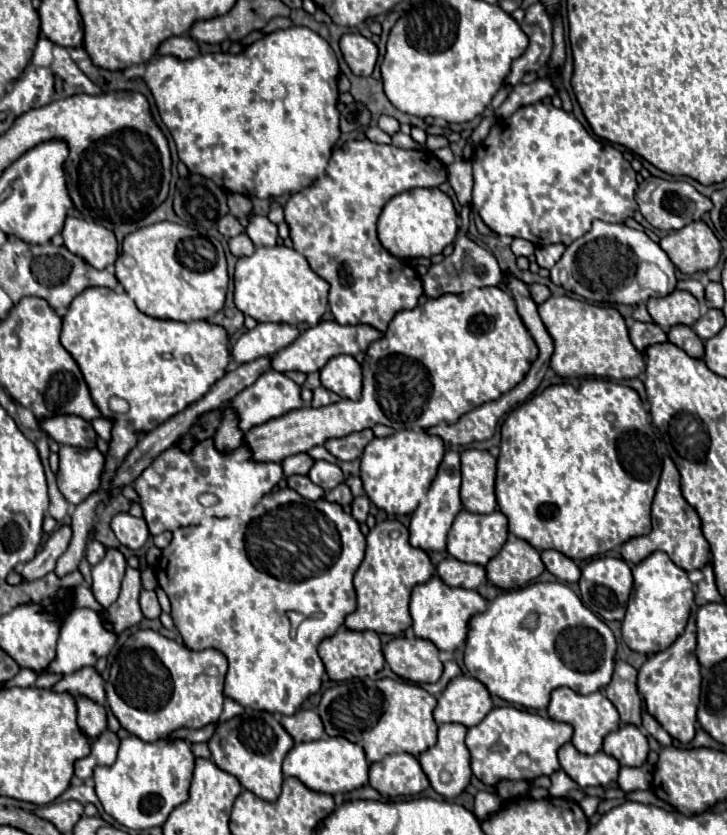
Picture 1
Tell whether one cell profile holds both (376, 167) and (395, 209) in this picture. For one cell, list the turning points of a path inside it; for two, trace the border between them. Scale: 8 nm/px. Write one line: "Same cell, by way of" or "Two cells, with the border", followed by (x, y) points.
Two cells, with the border (408, 261), (392, 256), (382, 246), (377, 235), (378, 218), (384, 206), (394, 196), (414, 188), (438, 187)

